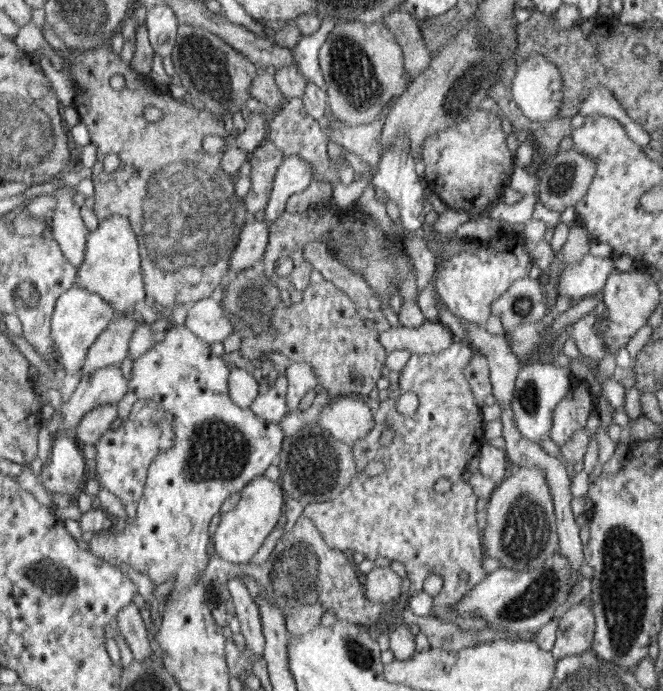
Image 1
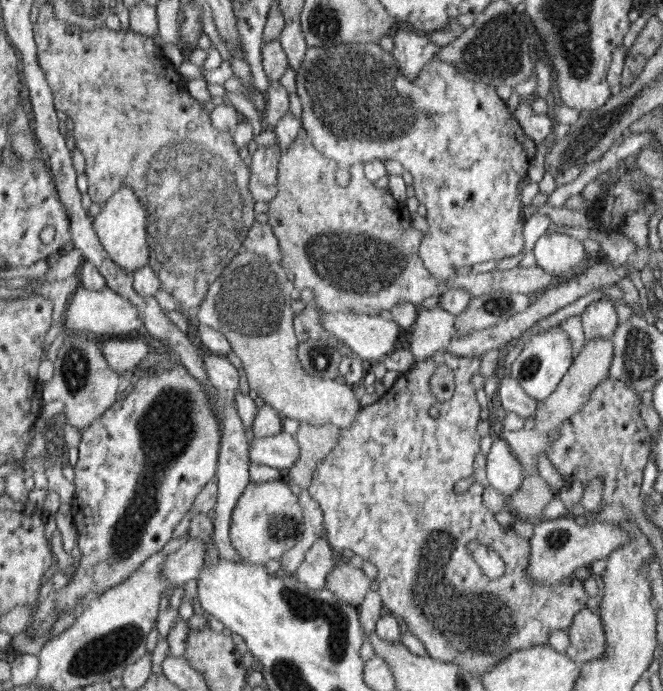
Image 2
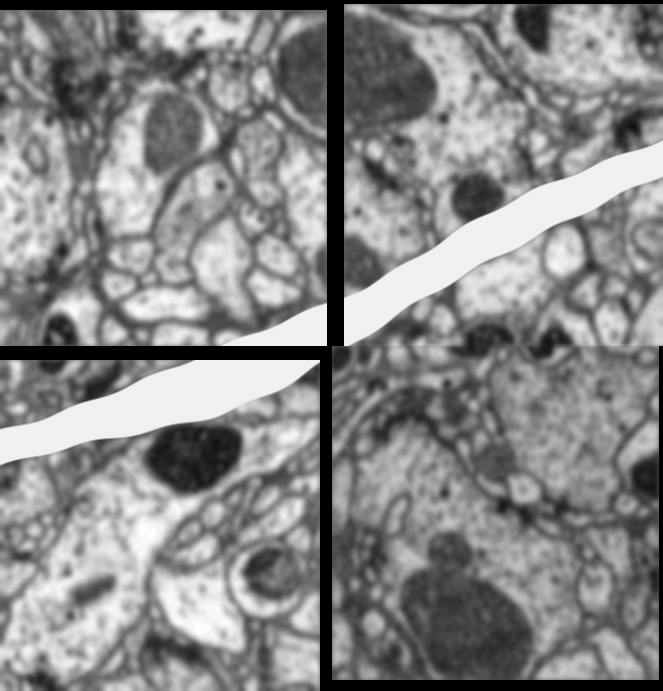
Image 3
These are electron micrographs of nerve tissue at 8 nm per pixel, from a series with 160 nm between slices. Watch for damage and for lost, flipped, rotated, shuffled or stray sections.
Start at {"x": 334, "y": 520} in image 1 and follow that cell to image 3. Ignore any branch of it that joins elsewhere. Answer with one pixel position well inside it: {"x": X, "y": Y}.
{"x": 486, "y": 597}

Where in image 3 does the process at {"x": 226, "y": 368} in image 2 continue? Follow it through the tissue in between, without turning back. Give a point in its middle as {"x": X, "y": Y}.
{"x": 173, "y": 341}

